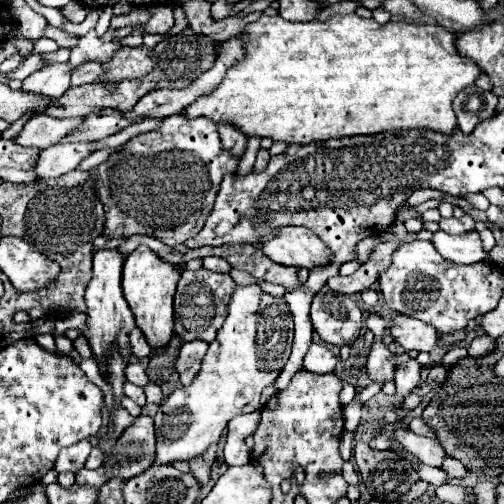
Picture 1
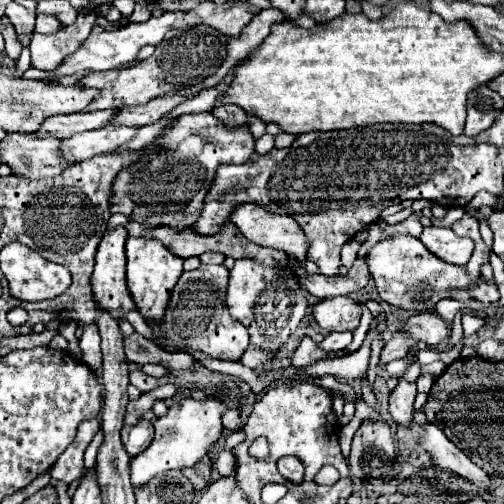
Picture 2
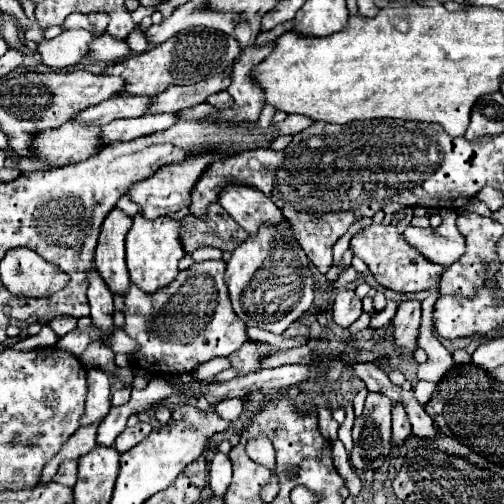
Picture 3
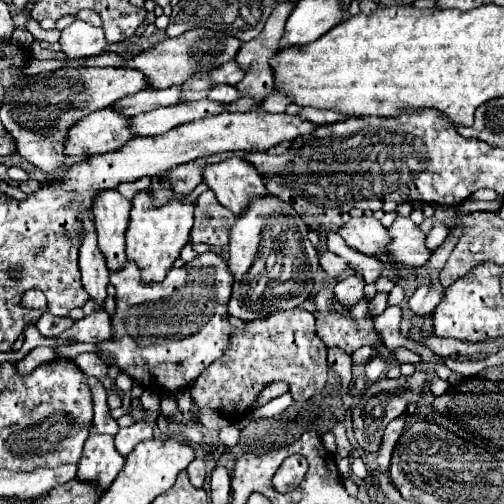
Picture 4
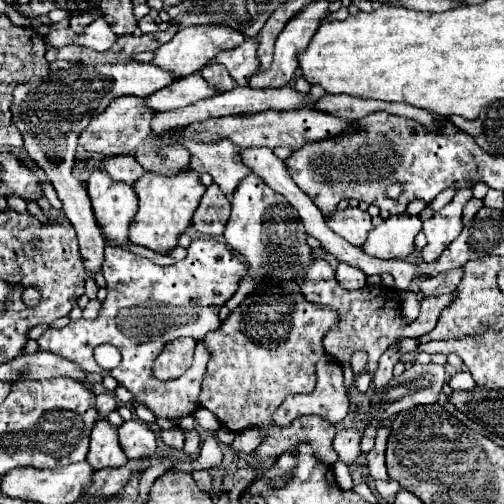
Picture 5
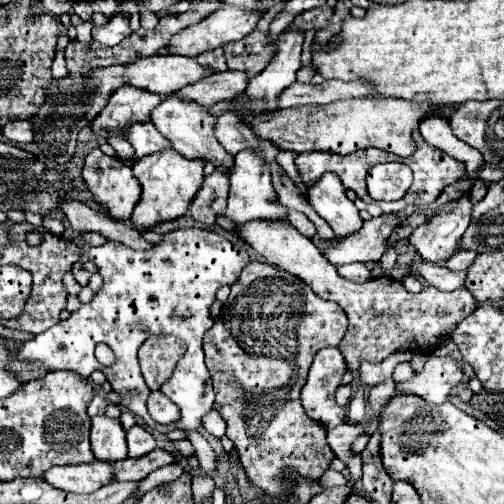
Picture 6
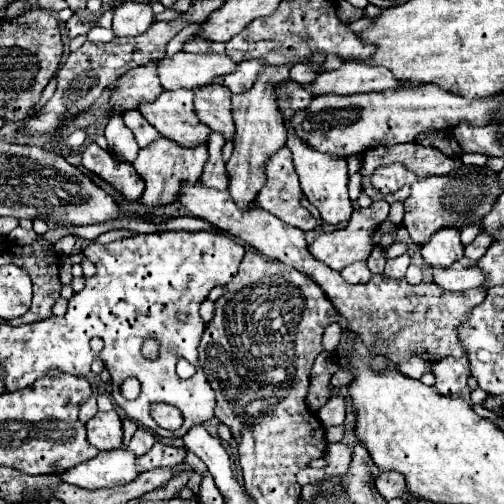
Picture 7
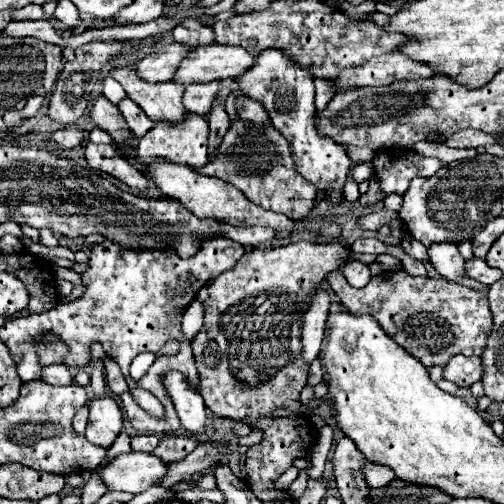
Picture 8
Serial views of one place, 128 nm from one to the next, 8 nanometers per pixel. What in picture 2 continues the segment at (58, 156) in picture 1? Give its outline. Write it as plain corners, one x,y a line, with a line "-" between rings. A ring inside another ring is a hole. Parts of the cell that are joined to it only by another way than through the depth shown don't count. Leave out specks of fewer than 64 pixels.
108,124
104,128
82,132
82,134
76,134
72,138
64,140
60,144
60,152
62,152
66,164
84,162
84,160
88,160
92,156
116,150
124,142
132,140
136,136
136,132
138,132
138,128

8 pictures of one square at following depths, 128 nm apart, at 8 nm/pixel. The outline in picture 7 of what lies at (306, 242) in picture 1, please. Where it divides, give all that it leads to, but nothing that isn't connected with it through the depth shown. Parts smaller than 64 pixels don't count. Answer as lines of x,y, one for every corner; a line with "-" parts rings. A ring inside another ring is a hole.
192,90
162,92
156,102
142,104
140,112
164,138
184,148
196,148
208,142
210,128
196,120

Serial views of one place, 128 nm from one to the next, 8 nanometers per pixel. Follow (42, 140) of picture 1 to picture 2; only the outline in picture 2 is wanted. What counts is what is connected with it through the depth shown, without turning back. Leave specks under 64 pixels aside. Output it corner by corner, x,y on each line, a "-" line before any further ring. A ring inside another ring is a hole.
100,110
100,112
86,112
86,114
74,112
74,114
64,114
64,116
50,116
36,130
36,136
56,136
56,138
64,140
72,134
106,126
114,114
116,114
116,110

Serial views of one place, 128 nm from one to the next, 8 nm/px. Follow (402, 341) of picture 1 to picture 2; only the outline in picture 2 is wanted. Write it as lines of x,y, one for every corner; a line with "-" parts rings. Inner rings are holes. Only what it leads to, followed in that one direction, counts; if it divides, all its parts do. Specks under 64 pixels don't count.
434,312
414,314
404,322
404,330
426,346
438,346
448,336
448,324

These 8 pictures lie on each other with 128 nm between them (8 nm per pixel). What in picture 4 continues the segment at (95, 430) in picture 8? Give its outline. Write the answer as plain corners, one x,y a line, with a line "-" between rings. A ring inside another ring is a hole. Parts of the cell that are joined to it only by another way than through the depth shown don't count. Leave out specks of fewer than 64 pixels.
94,432
88,436
84,444
84,452
78,462
76,478
96,480
96,484
100,484
100,488
104,488
106,492
106,488
112,484
112,480
122,470
122,464
124,464
124,458
116,452
114,438

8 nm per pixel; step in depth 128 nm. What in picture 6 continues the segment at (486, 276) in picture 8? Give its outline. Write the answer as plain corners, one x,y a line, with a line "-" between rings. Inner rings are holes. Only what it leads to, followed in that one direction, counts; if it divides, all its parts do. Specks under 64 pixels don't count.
412,262
408,268
416,276
424,278
426,284
436,286
438,290
446,290
446,292
462,288
466,280
466,272
450,272
446,266
438,266
432,262

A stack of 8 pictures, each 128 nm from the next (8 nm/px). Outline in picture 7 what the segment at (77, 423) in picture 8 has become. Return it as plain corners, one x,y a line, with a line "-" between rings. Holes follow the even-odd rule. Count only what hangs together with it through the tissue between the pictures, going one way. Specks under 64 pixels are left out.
92,396
82,408
80,408
80,420
86,424
92,416
96,416
96,412
98,412
98,406
96,406
96,396

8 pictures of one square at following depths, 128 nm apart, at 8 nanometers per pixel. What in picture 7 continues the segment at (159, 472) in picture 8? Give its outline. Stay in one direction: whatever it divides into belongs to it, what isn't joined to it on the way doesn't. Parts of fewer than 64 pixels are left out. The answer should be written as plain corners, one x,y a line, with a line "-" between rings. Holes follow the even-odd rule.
110,450
100,452
96,458
62,472
60,480
86,490
96,490
128,484
136,476
136,456
128,450

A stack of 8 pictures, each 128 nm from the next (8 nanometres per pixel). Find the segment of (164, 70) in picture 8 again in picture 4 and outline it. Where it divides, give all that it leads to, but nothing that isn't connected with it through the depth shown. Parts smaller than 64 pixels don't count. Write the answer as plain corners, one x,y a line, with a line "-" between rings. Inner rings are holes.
104,108
100,112
90,112
80,118
64,138
66,156
94,156
118,150
134,134
128,130
128,120
114,112
114,108

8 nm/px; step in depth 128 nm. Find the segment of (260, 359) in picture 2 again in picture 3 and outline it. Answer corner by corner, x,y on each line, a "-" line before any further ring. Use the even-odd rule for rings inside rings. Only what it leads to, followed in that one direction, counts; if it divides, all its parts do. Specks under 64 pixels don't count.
212,358
212,360
204,362
204,364
200,364
198,368
194,368
194,370
192,370
192,376
194,376
196,380
200,380
200,382
212,382
214,376
216,376
218,372
226,370
226,368
230,368
228,358

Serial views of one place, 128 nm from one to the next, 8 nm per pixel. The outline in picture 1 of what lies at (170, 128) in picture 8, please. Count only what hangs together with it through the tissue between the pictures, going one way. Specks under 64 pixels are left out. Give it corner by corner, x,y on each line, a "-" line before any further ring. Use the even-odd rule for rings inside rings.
140,246
138,250
134,250
124,262
124,274
122,274
124,298
136,318
136,326
142,330
142,334
146,336
146,342
152,348
166,348
174,336
172,298
174,298
178,280
180,280
180,272
172,264
160,260
146,246

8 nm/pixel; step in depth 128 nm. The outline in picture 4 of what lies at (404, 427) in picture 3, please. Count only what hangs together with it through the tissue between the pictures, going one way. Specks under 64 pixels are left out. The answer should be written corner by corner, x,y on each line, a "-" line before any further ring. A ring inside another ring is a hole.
406,414
398,416
384,430
384,440
382,440
382,446
380,446
380,452
378,452
378,464
380,464
382,470
388,470
388,466
390,466
390,458
392,458
394,446
396,446
398,438
404,432
404,418
406,418

